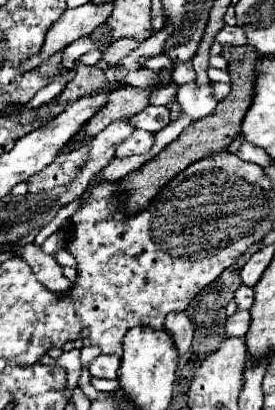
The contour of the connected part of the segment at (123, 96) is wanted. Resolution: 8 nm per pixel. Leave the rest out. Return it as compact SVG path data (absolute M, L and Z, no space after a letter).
M123 87L111 93L109 103L85 125L81 131L81 137L95 137L101 129L105 129L109 123L119 121L121 117L133 117L141 113L141 109L147 107L147 97L153 89L137 89L137 87Z

